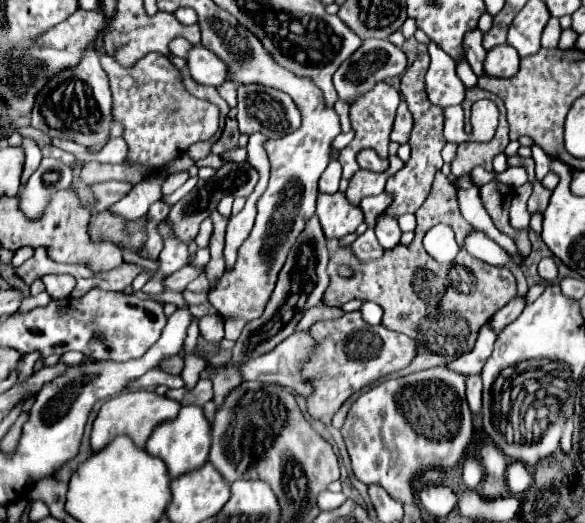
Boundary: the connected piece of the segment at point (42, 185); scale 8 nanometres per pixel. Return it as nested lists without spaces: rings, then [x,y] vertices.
[[[42,159],[36,173],[28,179],[28,183],[20,185],[18,199],[20,209],[28,219],[38,219],[48,207],[48,199],[56,191],[68,189],[72,185],[72,169],[58,159]]]

